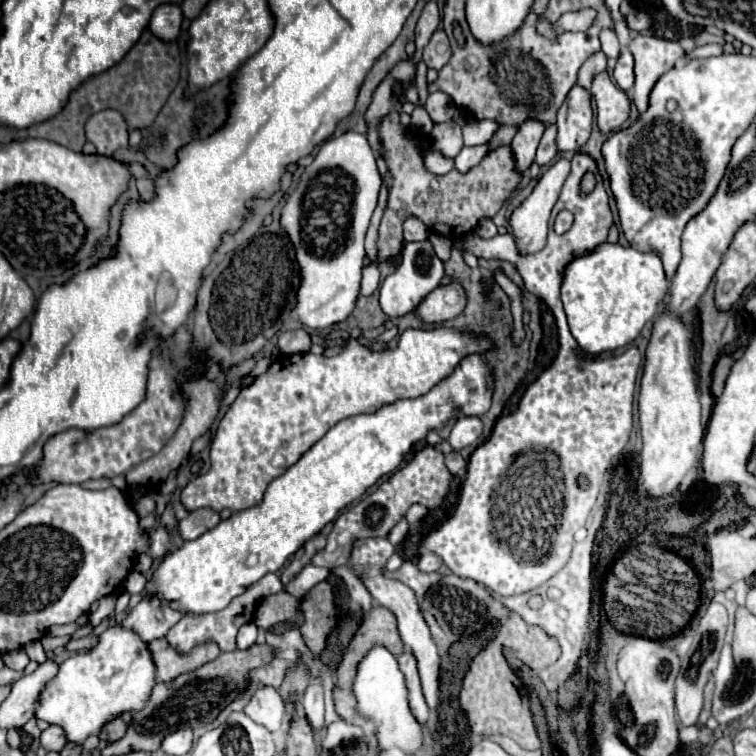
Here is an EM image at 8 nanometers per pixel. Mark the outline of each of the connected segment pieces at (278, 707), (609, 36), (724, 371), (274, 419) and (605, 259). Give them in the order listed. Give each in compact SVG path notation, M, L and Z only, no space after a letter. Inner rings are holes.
M262 685L250 697L248 705L244 707L244 713L252 721L264 725L266 729L276 731L276 729L282 727L286 705L284 705L284 699L278 693L278 689L270 687L270 685Z
M604 29L600 33L600 43L602 43L602 53L606 53L606 57L618 57L620 53L620 45L616 39L616 33L612 29Z
M722 355L714 367L714 375L712 375L712 393L714 397L720 397L722 395L722 389L724 389L724 383L728 379L728 373L730 373L730 367L734 365L734 359L730 355Z
M406 329L394 349L388 347L382 351L374 351L350 339L348 347L332 357L300 353L286 355L284 361L274 361L264 375L256 377L250 387L240 391L236 401L224 413L210 445L210 469L204 475L194 477L180 493L184 509L196 511L202 507L210 507L218 513L222 509L230 509L232 513L236 513L260 505L268 483L290 469L312 447L312 443L320 441L326 431L338 421L360 413L372 413L374 409L398 399L420 397L422 393L428 393L440 379L450 375L462 361L462 357L466 357L466 353L484 353L488 347L490 343L486 341L486 337L474 337L456 329Z
M604 243L590 255L574 259L566 267L562 283L562 299L570 331L578 341L578 345L588 353L616 351L634 341L642 331L644 323L656 315L656 311L666 299L666 293L668 293L668 277L664 273L662 259L656 253L640 253L632 247L620 247L618 243L616 245Z

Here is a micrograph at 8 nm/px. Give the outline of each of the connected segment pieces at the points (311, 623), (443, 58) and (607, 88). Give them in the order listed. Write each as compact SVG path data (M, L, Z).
M326 581L314 585L302 601L302 611L304 611L304 625L300 627L300 631L304 635L304 641L314 653L322 653L326 637L336 625L332 587Z
M438 29L438 31L430 37L428 45L424 47L424 51L422 51L422 61L424 61L428 67L442 69L442 67L448 63L450 55L452 55L452 53L448 51L448 37L446 37L446 33L444 33L442 29Z
M606 71L598 73L592 81L592 99L598 111L598 129L602 135L618 129L630 117L630 97L614 85Z

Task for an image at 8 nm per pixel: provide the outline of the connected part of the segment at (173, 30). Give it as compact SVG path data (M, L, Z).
M160 5L150 21L150 31L162 41L174 41L180 35L182 9L180 5Z

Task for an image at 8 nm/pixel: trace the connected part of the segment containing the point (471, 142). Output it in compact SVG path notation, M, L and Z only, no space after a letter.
M476 120L467 123L462 128L463 141L465 146L475 146L490 141L498 129L494 120Z

